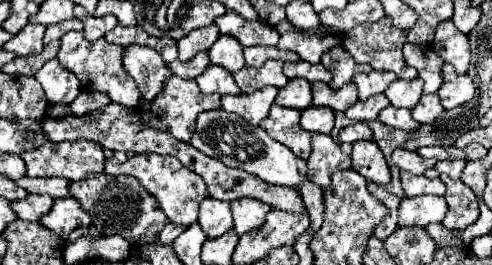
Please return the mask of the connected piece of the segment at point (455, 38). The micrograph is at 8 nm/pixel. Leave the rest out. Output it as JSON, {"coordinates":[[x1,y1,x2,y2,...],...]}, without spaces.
{"coordinates":[[444,20,438,24,434,42,432,42,434,52,444,58,444,62,452,64,458,74,464,74,470,64,470,42,468,36,458,32,458,28,452,24,452,20]]}

